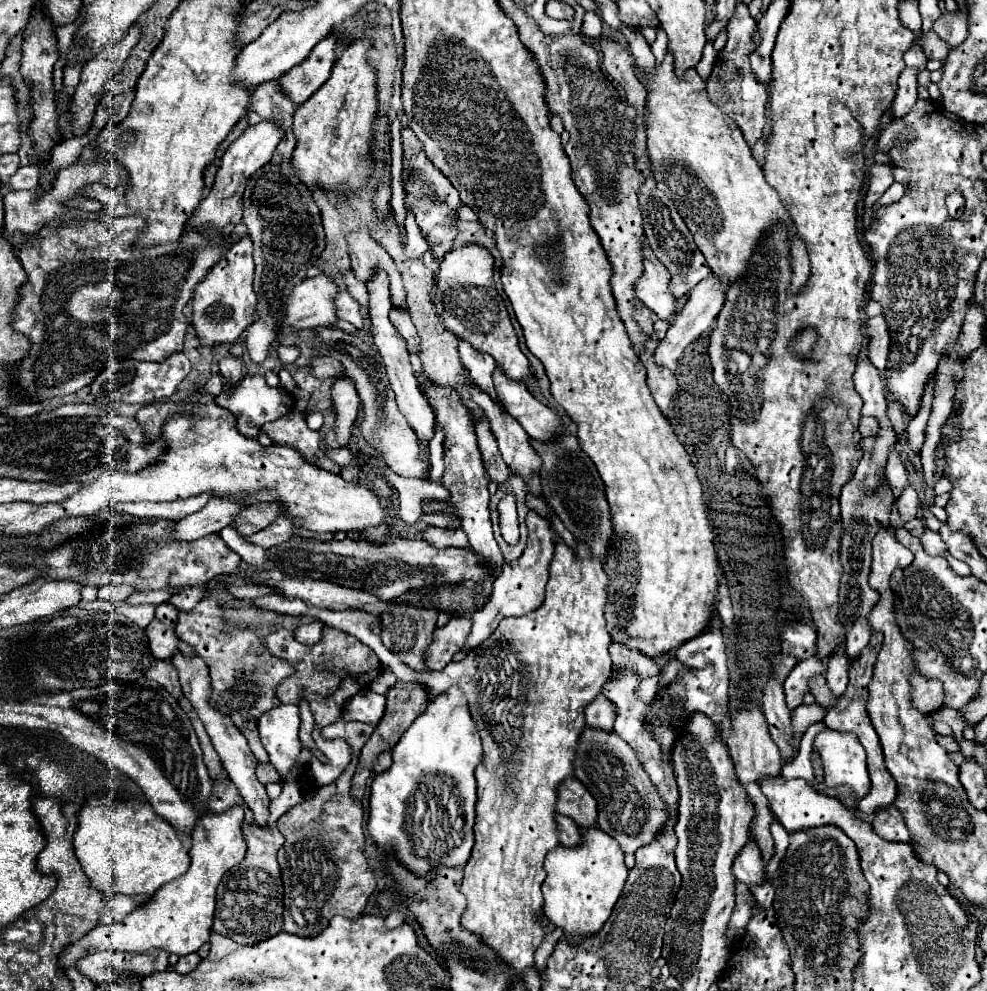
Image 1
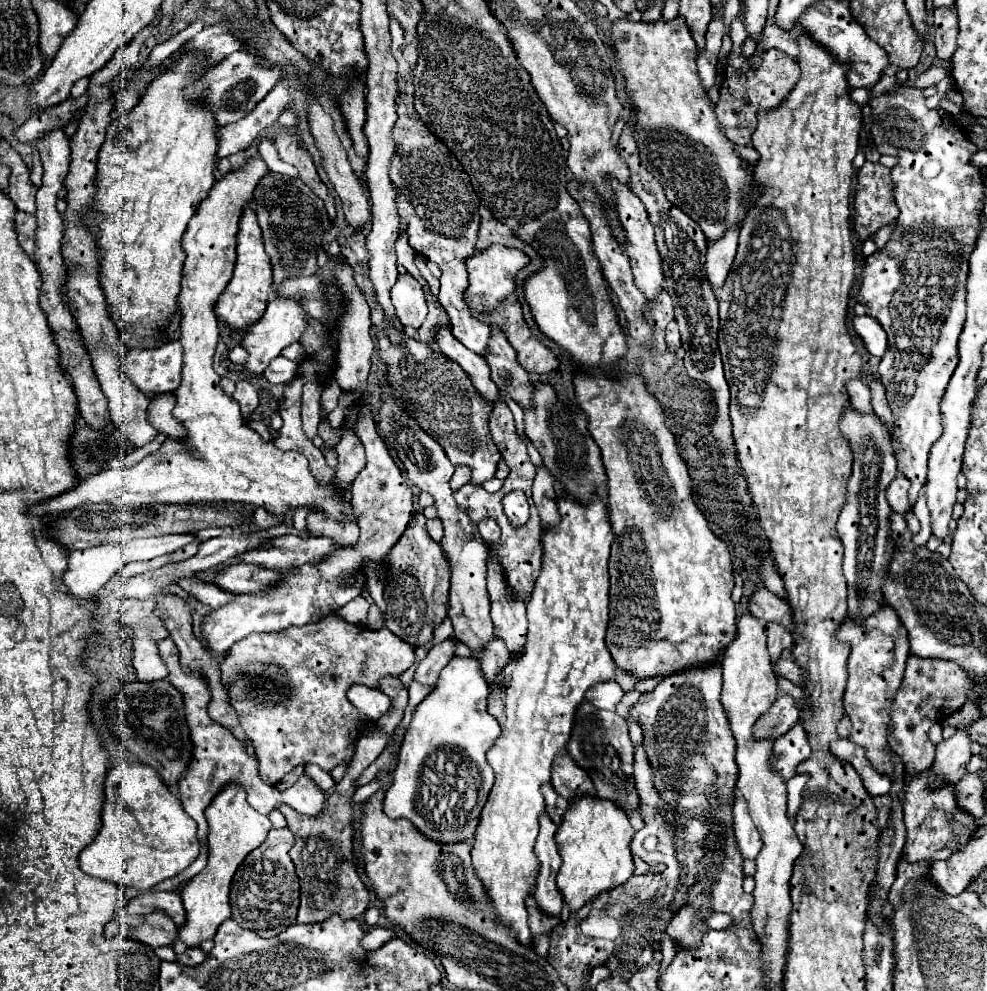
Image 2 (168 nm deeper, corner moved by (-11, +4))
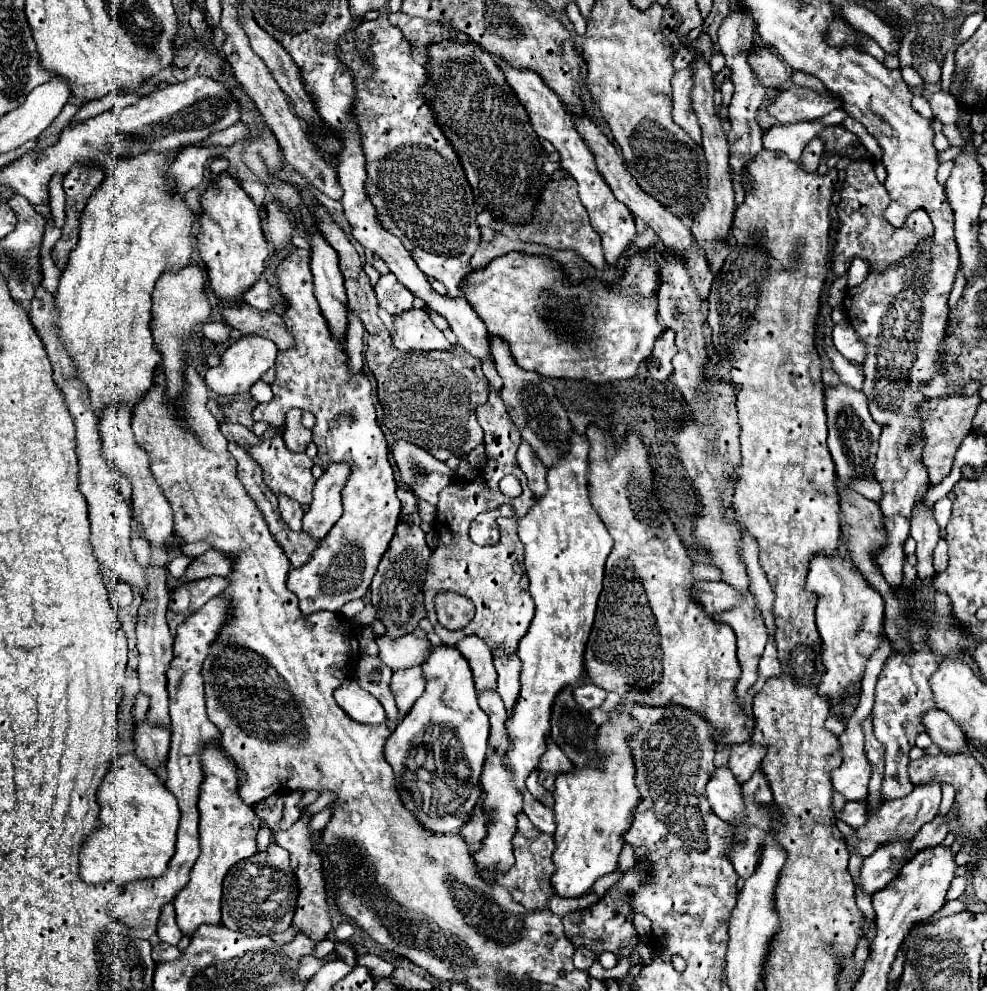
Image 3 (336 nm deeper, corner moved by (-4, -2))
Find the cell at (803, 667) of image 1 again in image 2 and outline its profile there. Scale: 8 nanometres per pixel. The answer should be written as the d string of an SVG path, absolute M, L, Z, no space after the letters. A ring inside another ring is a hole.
M783 695L775 701L775 705L771 705L771 709L767 709L767 713L763 713L763 717L759 717L753 729L753 737L777 739L785 735L797 721L799 721L797 701L793 701L793 697Z

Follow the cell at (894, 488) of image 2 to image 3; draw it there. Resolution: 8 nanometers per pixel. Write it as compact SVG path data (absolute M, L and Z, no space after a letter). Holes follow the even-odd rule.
M866 477L866 479L858 481L854 489L856 489L860 495L864 495L864 497L868 497L868 499L876 501L876 503L880 501L880 495L882 495L882 487L876 483L876 479L874 479L874 477Z

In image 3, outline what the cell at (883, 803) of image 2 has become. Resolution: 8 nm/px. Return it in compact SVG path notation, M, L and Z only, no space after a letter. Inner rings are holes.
M848 801L844 805L844 811L842 815L838 815L842 821L846 821L850 827L858 829L862 827L864 821L868 821L868 813L866 813L866 801Z

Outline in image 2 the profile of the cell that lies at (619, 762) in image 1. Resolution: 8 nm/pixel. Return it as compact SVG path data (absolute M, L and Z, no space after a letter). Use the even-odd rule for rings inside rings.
M581 701L575 713L571 739L567 741L567 753L587 771L599 797L611 799L631 815L639 803L639 795L633 779L633 745L629 741L627 721L623 717L619 717L615 711L597 709L589 701Z

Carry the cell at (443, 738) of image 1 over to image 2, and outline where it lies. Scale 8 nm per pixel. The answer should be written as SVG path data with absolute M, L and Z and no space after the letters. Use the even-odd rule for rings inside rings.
M455 655L443 667L435 689L415 707L405 731L399 763L393 771L391 787L385 793L385 813L391 819L405 817L423 831L425 837L439 843L473 839L479 813L493 787L493 769L485 753L495 745L501 733L497 719L487 713L487 695L489 685L481 675L477 657ZM437 753L447 753L445 759L453 755L457 769L447 771L443 765L437 777L437 763L433 761Z

